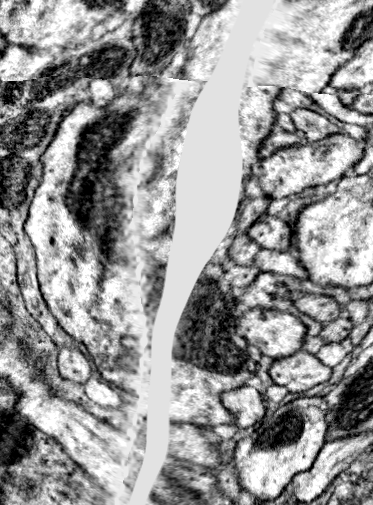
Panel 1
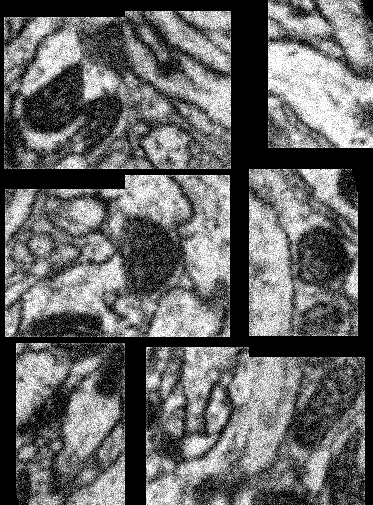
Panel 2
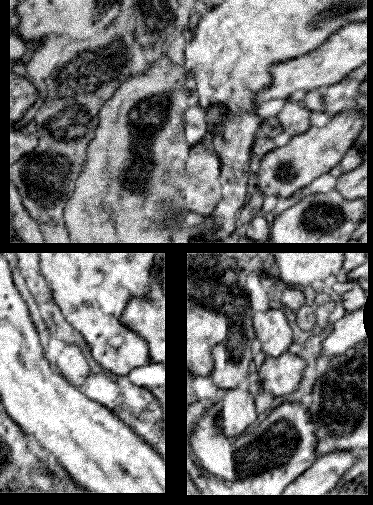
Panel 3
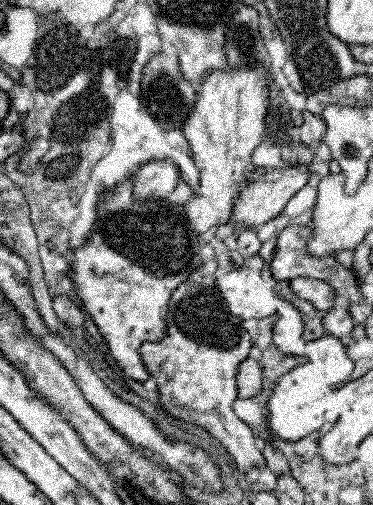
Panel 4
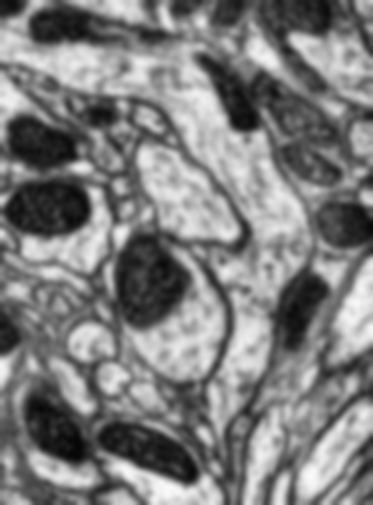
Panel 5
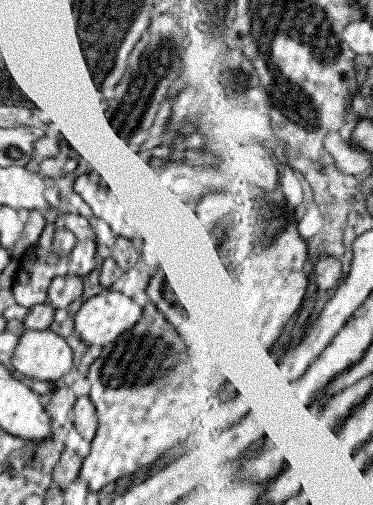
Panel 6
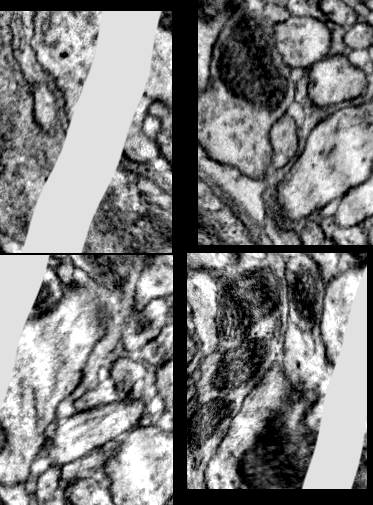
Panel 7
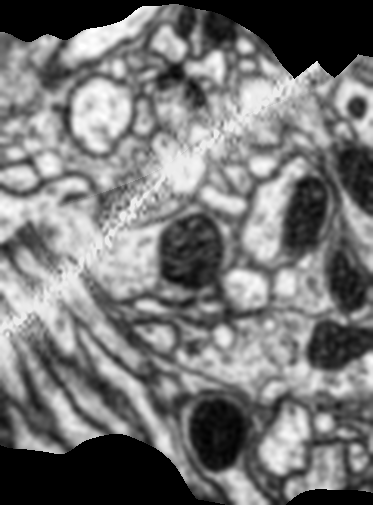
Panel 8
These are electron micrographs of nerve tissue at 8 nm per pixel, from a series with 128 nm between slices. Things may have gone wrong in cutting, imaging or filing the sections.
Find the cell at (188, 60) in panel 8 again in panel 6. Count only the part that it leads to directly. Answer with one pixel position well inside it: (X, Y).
(6, 222)

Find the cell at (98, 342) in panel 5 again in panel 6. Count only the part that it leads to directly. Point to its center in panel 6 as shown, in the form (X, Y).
(100, 321)

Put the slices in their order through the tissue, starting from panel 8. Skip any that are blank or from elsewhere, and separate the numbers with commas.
8, 6, 4, 7, 1, 3, 2, 5

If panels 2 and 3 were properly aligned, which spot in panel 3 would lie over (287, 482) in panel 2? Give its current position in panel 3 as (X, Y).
(143, 24)

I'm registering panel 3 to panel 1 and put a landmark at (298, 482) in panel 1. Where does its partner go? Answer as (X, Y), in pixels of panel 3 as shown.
(302, 483)

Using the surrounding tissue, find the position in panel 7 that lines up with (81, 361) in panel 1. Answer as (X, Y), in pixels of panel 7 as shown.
(55, 121)

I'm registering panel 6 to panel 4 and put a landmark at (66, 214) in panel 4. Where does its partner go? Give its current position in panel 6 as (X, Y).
(324, 206)

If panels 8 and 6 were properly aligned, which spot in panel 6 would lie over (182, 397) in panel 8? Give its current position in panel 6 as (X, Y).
(372, 235)

